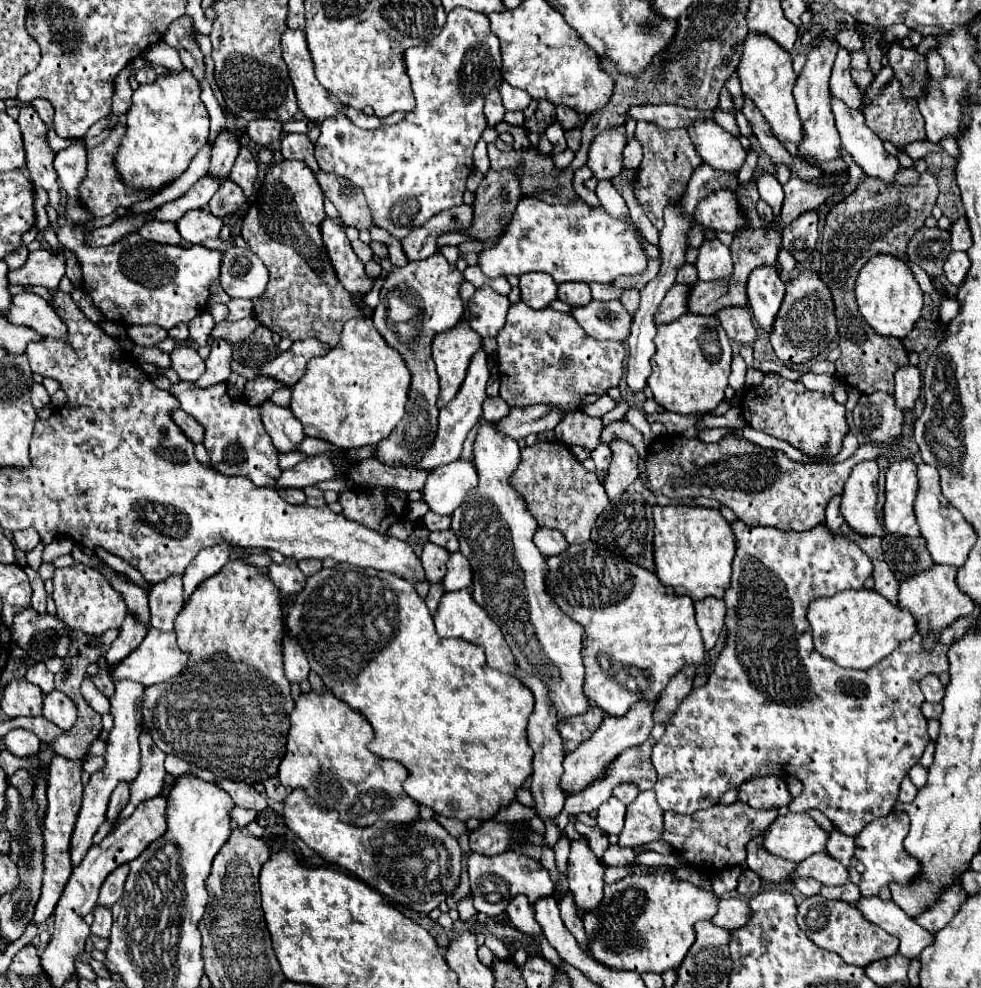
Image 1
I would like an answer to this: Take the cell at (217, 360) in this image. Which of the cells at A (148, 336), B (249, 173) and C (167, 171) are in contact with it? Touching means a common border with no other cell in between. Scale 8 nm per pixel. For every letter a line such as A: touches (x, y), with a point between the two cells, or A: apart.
A: apart
B: apart
C: apart

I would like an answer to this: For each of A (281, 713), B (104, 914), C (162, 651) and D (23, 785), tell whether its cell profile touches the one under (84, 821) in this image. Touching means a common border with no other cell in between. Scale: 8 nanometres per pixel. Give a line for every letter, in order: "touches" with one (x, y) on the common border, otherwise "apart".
A: touches (141, 705)
B: apart
C: touches (132, 681)
D: apart

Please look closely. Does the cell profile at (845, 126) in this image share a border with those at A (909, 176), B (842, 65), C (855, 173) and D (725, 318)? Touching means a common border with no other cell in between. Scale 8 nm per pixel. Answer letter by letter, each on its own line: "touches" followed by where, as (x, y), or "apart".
A: touches (895, 174)
B: touches (845, 103)
C: touches (853, 159)
D: apart

